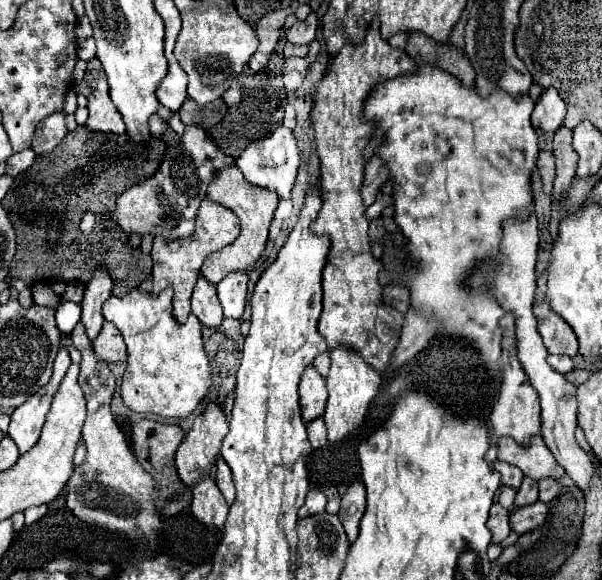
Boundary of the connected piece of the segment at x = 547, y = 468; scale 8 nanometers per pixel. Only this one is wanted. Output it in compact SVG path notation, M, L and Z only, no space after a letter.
M542 436L532 438L530 448L520 446L512 438L500 438L498 440L498 460L504 460L512 466L518 466L526 478L532 480L544 480L544 478L554 478L560 480L564 476L562 466L552 458L552 452L548 446L544 446Z

